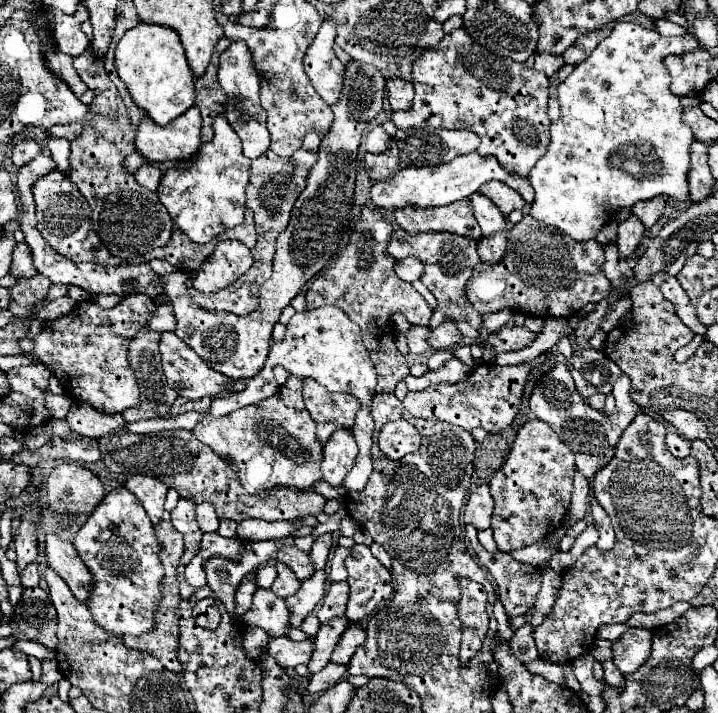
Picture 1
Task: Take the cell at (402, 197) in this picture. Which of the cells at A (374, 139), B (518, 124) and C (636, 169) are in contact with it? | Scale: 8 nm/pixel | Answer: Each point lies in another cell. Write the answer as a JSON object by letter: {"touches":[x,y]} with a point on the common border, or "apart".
{"A":"apart","B":{"touches":[501,164]},"C":{"touches":[532,189]}}

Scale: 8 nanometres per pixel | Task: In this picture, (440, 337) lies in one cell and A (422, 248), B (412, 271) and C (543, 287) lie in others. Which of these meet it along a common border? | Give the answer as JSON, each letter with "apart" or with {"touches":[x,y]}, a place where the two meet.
{"A":{"touches":[440,323]},"B":"apart","C":"apart"}

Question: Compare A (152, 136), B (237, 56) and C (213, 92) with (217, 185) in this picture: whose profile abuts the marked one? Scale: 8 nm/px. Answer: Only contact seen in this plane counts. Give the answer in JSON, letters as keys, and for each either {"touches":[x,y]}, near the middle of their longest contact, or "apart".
{"A":{"touches":[197,152]},"B":{"touches":[238,136]},"C":{"touches":[213,129]}}

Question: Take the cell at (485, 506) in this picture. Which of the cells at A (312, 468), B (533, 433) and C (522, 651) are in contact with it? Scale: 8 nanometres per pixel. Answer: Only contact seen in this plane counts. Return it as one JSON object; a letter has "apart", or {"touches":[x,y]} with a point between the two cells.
{"A":"apart","B":{"touches":[493,505]},"C":"apart"}

